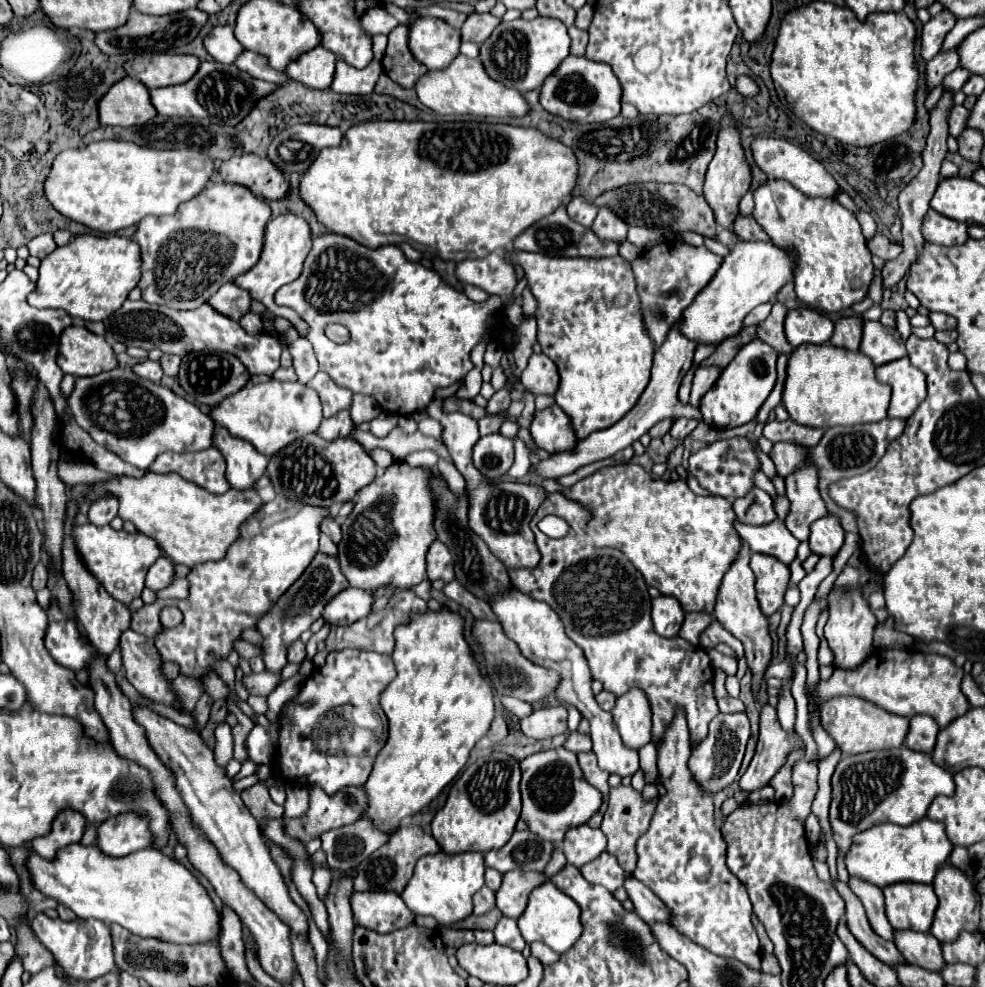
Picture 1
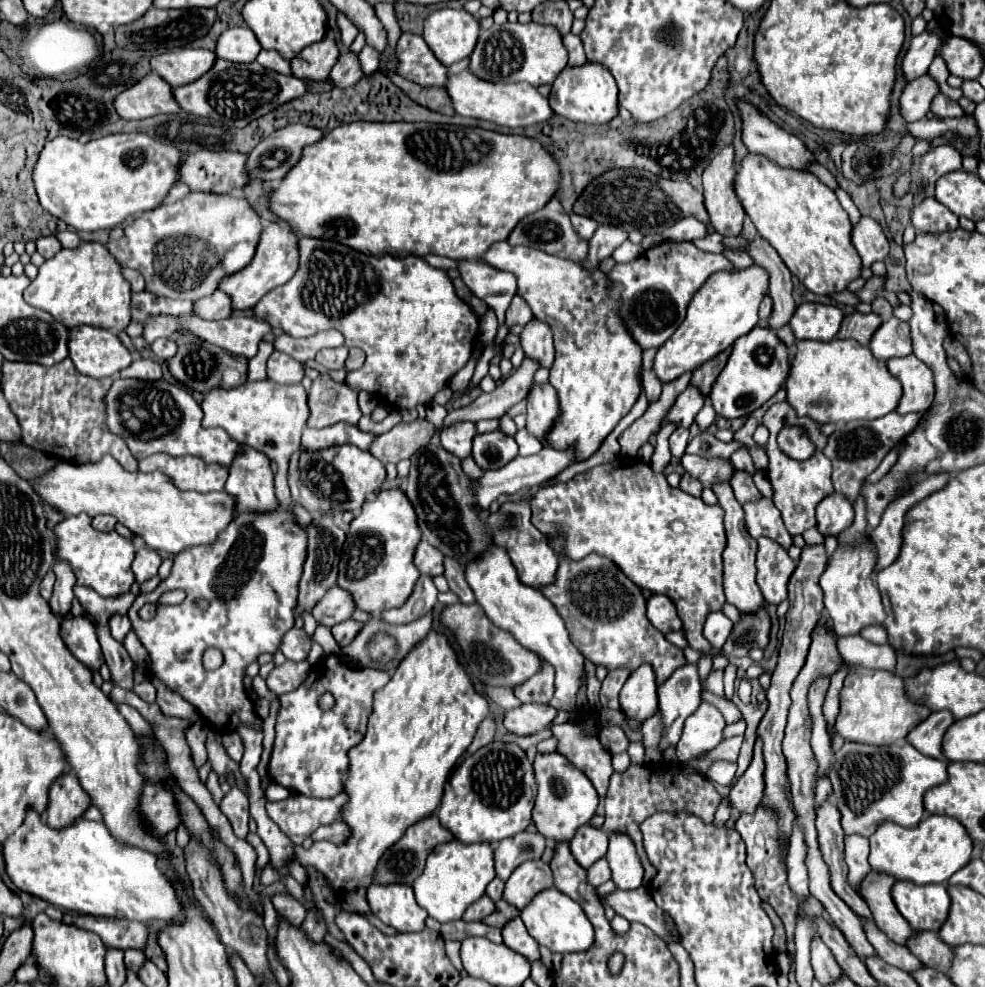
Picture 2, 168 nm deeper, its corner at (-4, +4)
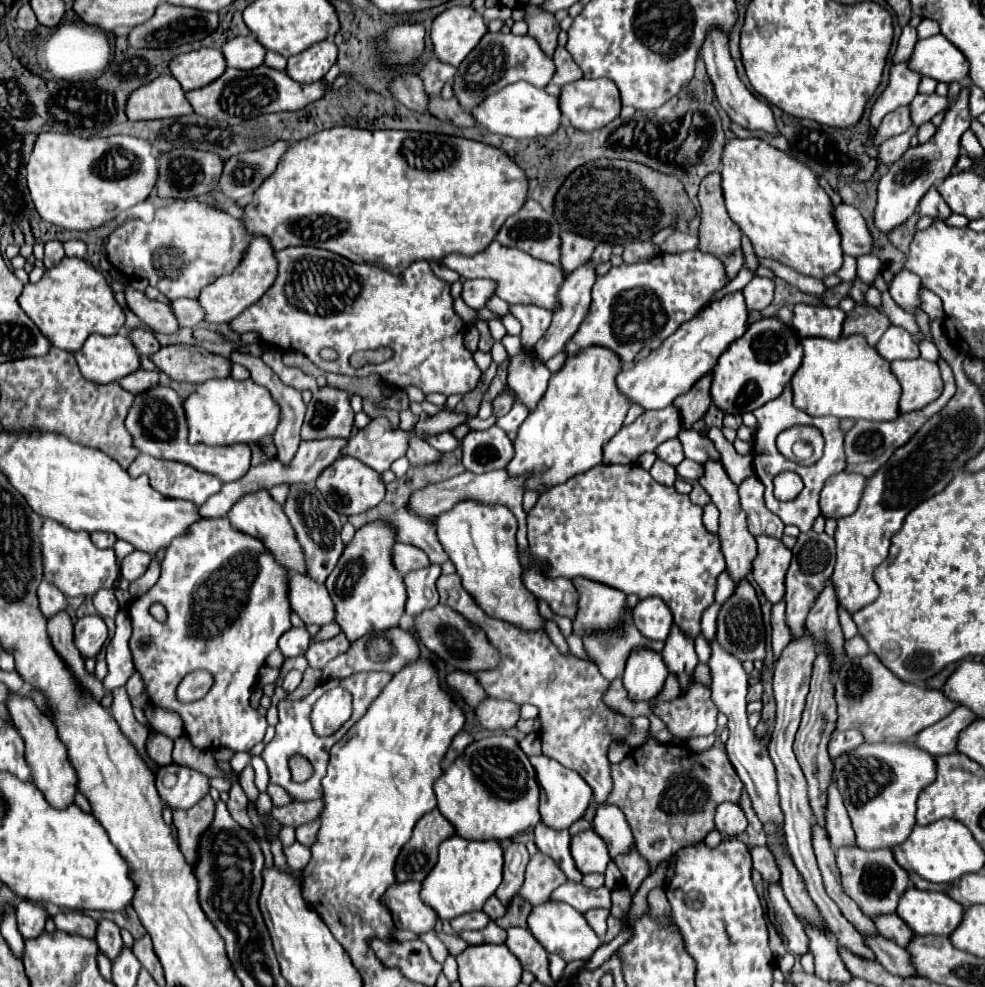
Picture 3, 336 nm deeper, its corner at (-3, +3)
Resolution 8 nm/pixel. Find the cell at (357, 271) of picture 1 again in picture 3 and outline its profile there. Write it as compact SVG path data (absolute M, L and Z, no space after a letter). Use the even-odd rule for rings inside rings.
M313 246L279 250L275 258L279 268L273 286L259 302L229 322L233 332L257 332L263 344L279 350L297 350L323 372L349 376L377 374L387 384L399 388L415 384L425 394L441 392L445 396L463 396L477 386L481 370L463 344L467 328L453 310L449 284L433 274L429 262L413 262L403 274L393 276L377 266L353 264L339 254ZM383 346L393 348L391 360L357 370L349 366L353 350ZM321 348L335 348L339 360L321 360Z

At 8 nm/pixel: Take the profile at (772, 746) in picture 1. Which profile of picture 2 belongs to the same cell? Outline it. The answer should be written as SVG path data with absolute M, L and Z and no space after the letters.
M756 741L754 747L754 759L746 773L734 783L730 791L730 803L740 813L752 813L756 805L762 803L764 797L764 755L762 755L762 743Z

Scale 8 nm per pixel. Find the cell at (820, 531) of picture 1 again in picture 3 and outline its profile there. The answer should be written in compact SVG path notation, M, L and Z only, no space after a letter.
M839 472L831 476L821 490L821 512L825 518L843 518L857 510L867 478L863 474Z

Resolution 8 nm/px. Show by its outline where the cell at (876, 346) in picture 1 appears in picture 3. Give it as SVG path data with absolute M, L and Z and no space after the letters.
M889 326L875 348L889 362L919 358L919 346L911 340L911 334L901 326Z

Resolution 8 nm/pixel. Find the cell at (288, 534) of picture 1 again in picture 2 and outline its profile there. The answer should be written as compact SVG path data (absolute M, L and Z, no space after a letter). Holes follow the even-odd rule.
M278 507L278 509L274 509L274 511L264 511L264 513L238 513L238 515L232 519L232 523L228 525L228 529L224 529L224 533L220 533L220 537L216 539L216 543L204 545L204 547L200 547L200 549L186 549L184 553L178 553L176 559L174 559L174 567L172 567L170 577L164 579L152 593L142 593L142 595L138 595L136 601L132 603L132 609L128 611L128 617L130 617L130 621L132 621L134 633L138 635L140 643L146 647L146 651L148 651L148 655L150 655L152 673L154 673L160 681L164 681L170 689L178 691L184 699L188 699L188 701L200 711L200 715L202 715L208 723L212 723L214 729L220 729L220 731L234 731L234 729L236 729L238 725L242 725L242 723L244 723L244 725L258 725L258 727L262 725L262 719L252 711L252 709L254 709L254 703L248 699L248 695L244 695L244 685L242 685L244 669L246 669L246 665L254 663L256 657L258 657L260 653L274 653L274 651L280 647L280 641L282 641L284 633L290 631L290 629L294 627L292 609L296 607L298 581L300 581L300 577L302 577L302 565L304 565L304 561L306 561L306 555L308 555L308 531L306 531L306 527L302 527L302 525L296 521L296 515L294 515L292 509L280 509L280 507ZM172 589L182 589L182 591L186 593L186 599L184 599L180 605L160 605L160 603L158 603L160 595L166 593L166 591L172 591ZM198 597L204 597L204 599L210 601L208 611L200 611L200 609L196 607L194 601L196 601ZM144 603L158 603L156 617L150 619L150 621L142 621L142 619L138 617L138 611L140 611L140 607L142 607ZM208 647L218 647L218 649L222 651L222 655L224 655L224 663L222 663L222 667L218 667L216 671L206 671L204 665L202 665L202 653L204 653Z

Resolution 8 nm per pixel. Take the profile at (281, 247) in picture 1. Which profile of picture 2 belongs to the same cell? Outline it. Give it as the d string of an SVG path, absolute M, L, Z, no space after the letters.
M270 223L262 231L260 243L256 247L256 255L250 261L250 265L246 265L242 271L238 271L234 275L228 275L222 281L222 285L218 285L218 289L222 289L224 293L228 293L232 297L234 309L254 307L268 291L272 291L272 289L288 283L294 277L294 273L298 269L298 261L300 261L298 241L300 241L300 237L292 229L282 227L280 223Z

